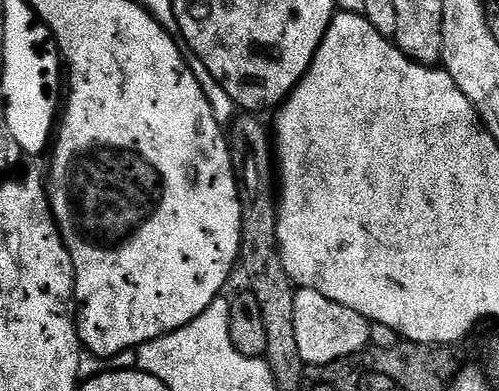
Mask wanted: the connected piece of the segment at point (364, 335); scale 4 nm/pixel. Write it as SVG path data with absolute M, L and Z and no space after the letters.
M301 288L293 302L293 326L297 329L297 350L304 365L330 366L346 356L355 356L371 344L371 321L349 306L341 306L317 290Z

